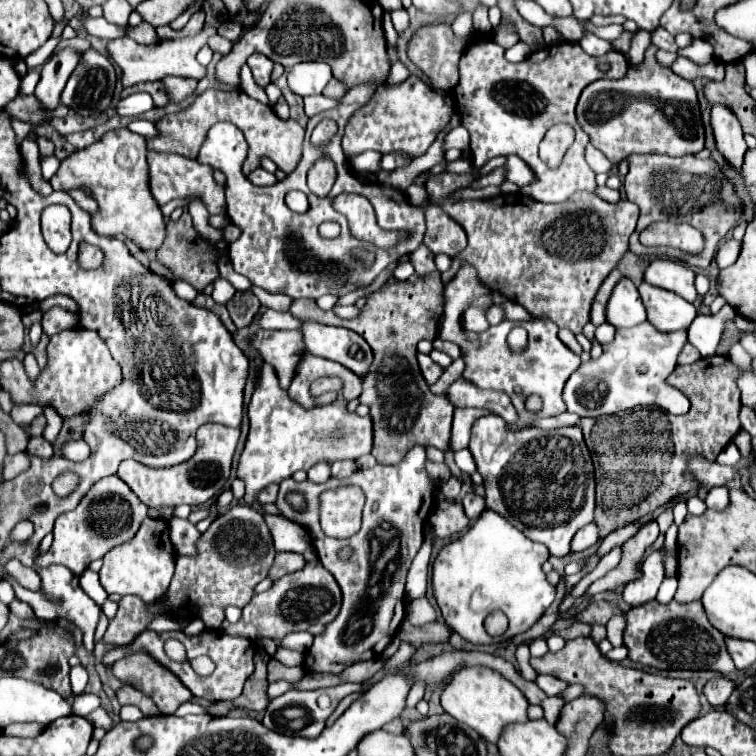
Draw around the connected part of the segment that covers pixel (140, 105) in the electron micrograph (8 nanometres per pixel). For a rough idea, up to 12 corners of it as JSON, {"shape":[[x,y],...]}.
{"shape":[[145,92],[119,100],[119,116],[139,116],[155,108]]}

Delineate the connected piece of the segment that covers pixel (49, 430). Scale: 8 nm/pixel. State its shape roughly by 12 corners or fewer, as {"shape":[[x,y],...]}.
{"shape":[[41,406],[47,418],[45,440],[55,442],[63,418],[51,406]]}

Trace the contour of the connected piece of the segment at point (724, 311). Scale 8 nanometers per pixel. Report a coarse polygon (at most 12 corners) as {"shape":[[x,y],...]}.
{"shape":[[735,310],[699,314],[689,342],[701,356],[713,356]]}

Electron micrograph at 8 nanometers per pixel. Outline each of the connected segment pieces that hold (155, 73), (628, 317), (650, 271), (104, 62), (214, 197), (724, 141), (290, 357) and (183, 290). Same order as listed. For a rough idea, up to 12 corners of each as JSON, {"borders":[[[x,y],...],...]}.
{"borders":[[[217,29],[141,46],[115,38],[107,54],[121,68],[121,84],[165,76],[201,80],[197,51]],[[621,278],[607,302],[607,322],[631,328],[647,320],[641,296]],[[653,260],[645,282],[693,302],[695,272],[677,260]],[[89,48],[69,76],[61,102],[81,116],[111,108],[117,76]],[[149,152],[159,206],[197,194],[209,214],[225,212],[211,166]],[[713,106],[717,152],[739,174],[747,144],[739,120]],[[257,330],[251,346],[289,388],[305,350],[299,330]],[[175,282],[173,288],[181,298],[193,302],[199,294],[187,282]]]}

